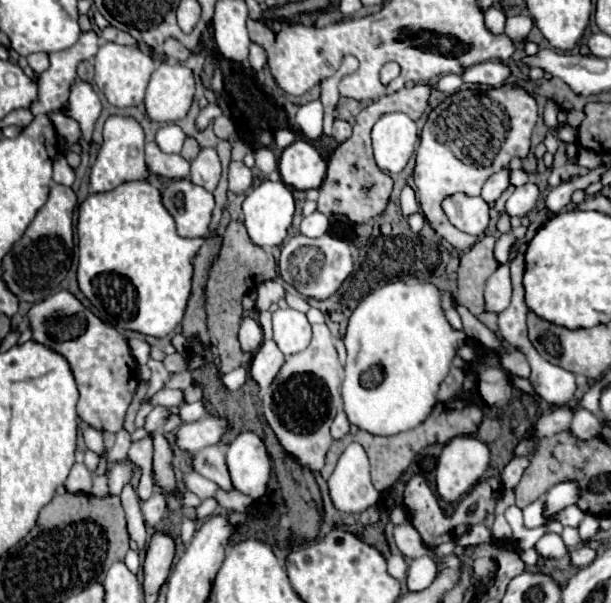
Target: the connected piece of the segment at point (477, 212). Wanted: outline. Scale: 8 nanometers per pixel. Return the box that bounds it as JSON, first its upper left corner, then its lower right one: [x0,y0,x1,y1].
[443,196,489,236]

